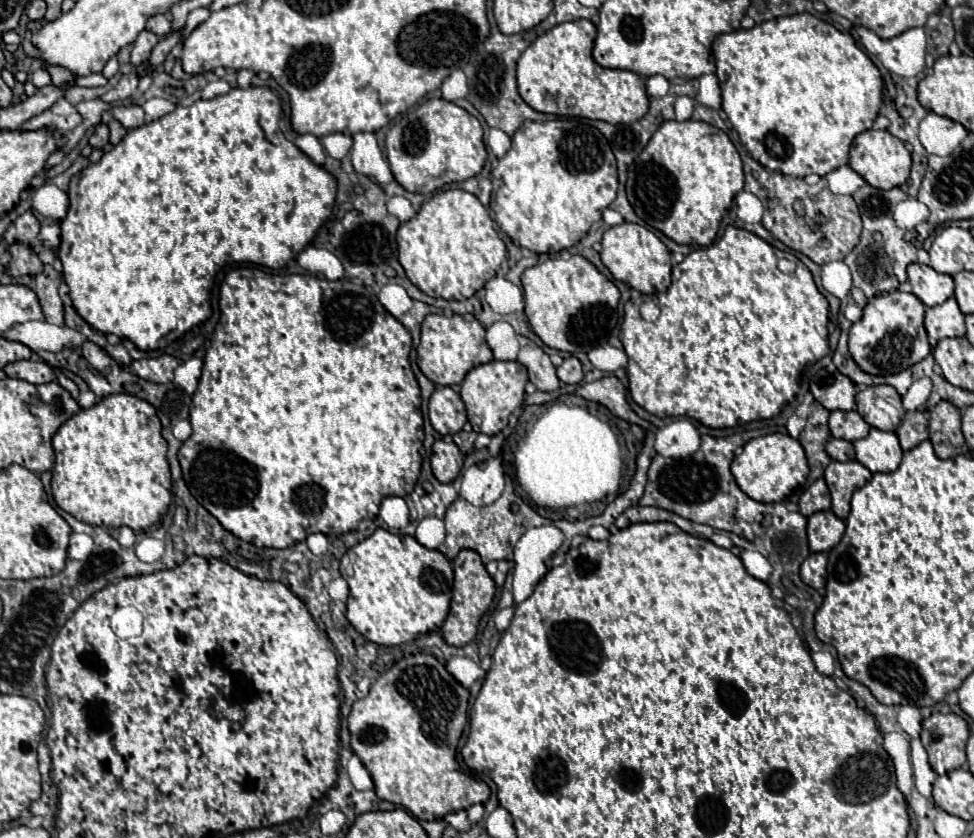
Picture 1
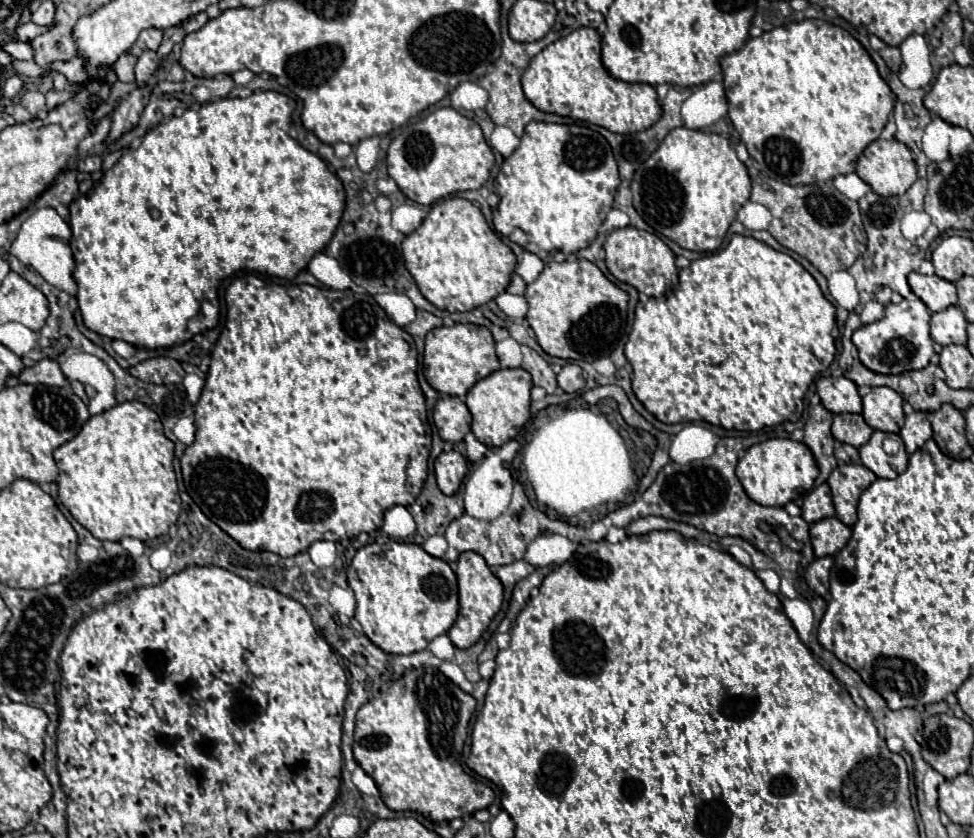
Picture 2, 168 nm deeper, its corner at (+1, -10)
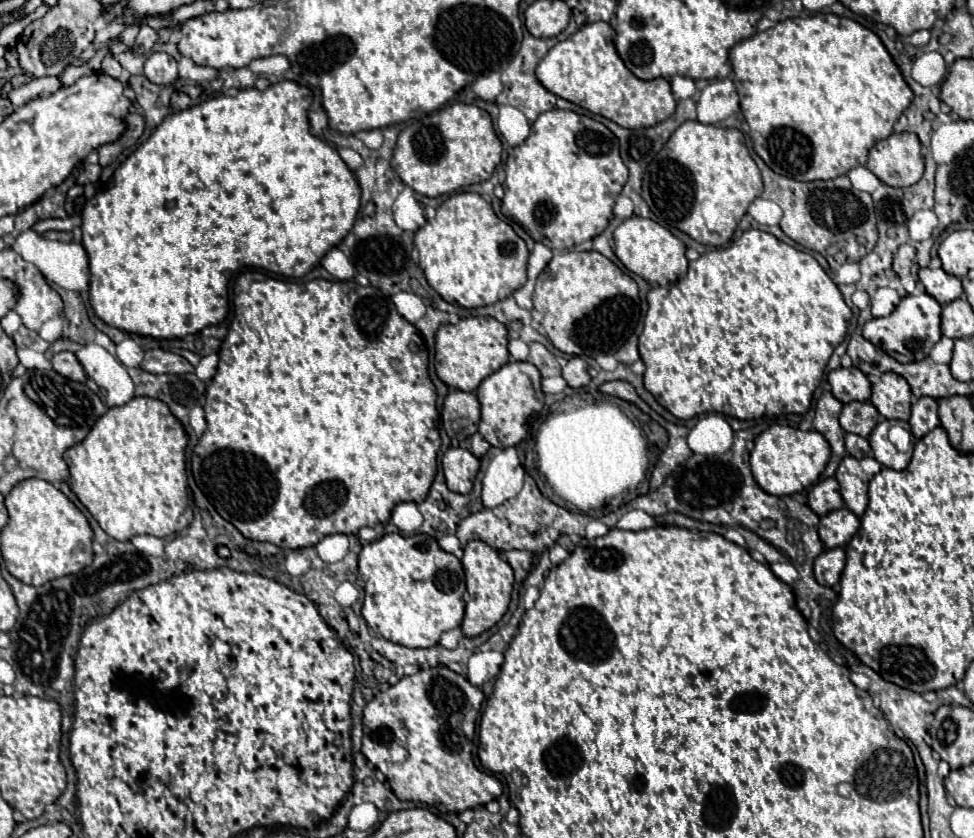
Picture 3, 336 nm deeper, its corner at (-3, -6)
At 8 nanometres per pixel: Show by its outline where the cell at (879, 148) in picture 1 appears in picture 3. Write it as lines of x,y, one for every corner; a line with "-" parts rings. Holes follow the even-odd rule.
891,134
869,150
867,168
887,186
905,188
923,176
921,142
917,134

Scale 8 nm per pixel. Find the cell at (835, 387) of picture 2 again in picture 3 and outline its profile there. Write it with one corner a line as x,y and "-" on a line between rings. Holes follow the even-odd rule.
855,366
837,368
837,370
829,372
829,384
831,384
833,396
843,404
849,404
853,400
863,402
863,400
869,400
869,396
871,396
871,382

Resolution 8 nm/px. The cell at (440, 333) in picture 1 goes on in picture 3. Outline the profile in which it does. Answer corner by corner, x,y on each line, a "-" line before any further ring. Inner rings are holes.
471,316
463,318
457,324
445,324
437,332
435,346
435,372
437,376
453,388
475,392
483,378
499,370
509,360
507,350
507,326
497,322
491,316

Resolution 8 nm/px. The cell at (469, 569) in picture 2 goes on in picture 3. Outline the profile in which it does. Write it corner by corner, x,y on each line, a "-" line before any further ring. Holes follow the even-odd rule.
471,540
465,546
465,554
461,562
467,578
467,592
469,592
469,602
465,608
461,630
467,638
473,638
493,628
507,612
507,606
511,602
511,592
513,592
513,568
509,566
509,562
501,560
497,550
493,550
489,544
481,540

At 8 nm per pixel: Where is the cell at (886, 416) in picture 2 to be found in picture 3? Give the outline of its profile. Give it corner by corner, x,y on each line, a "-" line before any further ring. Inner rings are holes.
885,372
881,382
873,384
871,402
885,418
908,421
911,414
911,388
903,376

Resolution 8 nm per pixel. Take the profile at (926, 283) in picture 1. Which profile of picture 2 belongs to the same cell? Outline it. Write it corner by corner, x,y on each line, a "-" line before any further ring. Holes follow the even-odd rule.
911,272
907,280
909,280
909,286
915,292
915,296
919,296
931,312
939,312
939,310
945,310
947,306
957,304
955,284
943,280
935,274
923,276
923,274

